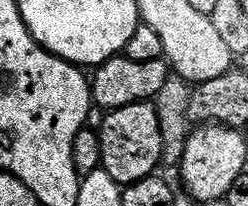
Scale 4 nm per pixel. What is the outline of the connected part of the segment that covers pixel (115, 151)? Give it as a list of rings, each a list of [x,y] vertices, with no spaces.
[[[134,101],[120,109],[112,109],[106,114],[104,125],[97,131],[101,139],[102,168],[121,187],[137,183],[152,176],[155,168],[160,168],[163,160],[161,151],[161,123],[157,123],[157,111],[154,104]]]

